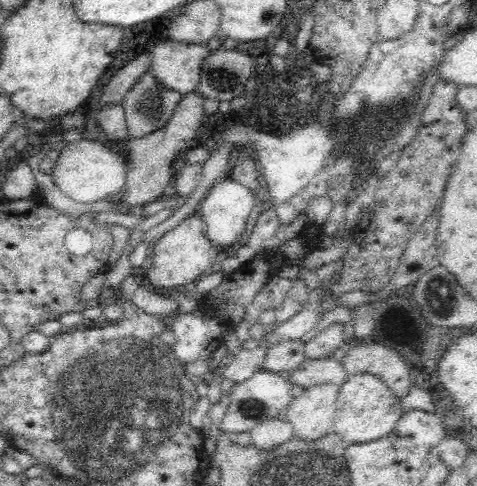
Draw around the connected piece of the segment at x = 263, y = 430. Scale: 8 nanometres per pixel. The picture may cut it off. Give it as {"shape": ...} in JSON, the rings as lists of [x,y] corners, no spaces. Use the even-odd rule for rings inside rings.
{"shape":[[[282,416],[270,418],[266,422],[262,422],[250,430],[252,444],[258,450],[268,452],[272,448],[276,448],[278,444],[290,440],[293,436],[292,425]]]}

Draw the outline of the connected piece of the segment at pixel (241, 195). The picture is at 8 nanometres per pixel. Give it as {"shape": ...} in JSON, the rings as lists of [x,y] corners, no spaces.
{"shape":[[[230,175],[221,179],[201,200],[197,214],[203,222],[204,236],[219,252],[224,248],[232,248],[234,244],[240,244],[255,201],[254,194],[246,186],[236,182]]]}

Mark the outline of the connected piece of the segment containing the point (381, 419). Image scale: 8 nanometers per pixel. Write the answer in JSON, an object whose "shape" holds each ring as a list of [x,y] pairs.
{"shape":[[[360,373],[349,376],[341,384],[336,401],[333,432],[340,435],[344,444],[372,442],[390,434],[404,414],[401,400],[375,374]]]}

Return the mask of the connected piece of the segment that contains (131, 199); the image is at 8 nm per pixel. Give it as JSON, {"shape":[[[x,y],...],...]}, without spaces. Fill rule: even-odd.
{"shape":[[[194,90],[180,100],[180,104],[167,126],[141,138],[130,137],[130,140],[125,143],[124,152],[120,154],[127,168],[126,184],[124,184],[124,190],[114,201],[118,201],[123,208],[126,208],[131,205],[143,205],[156,201],[166,194],[166,187],[174,174],[172,164],[176,162],[176,158],[180,154],[184,155],[186,150],[190,149],[190,142],[192,142],[196,130],[202,125],[203,102],[203,96]]]}

